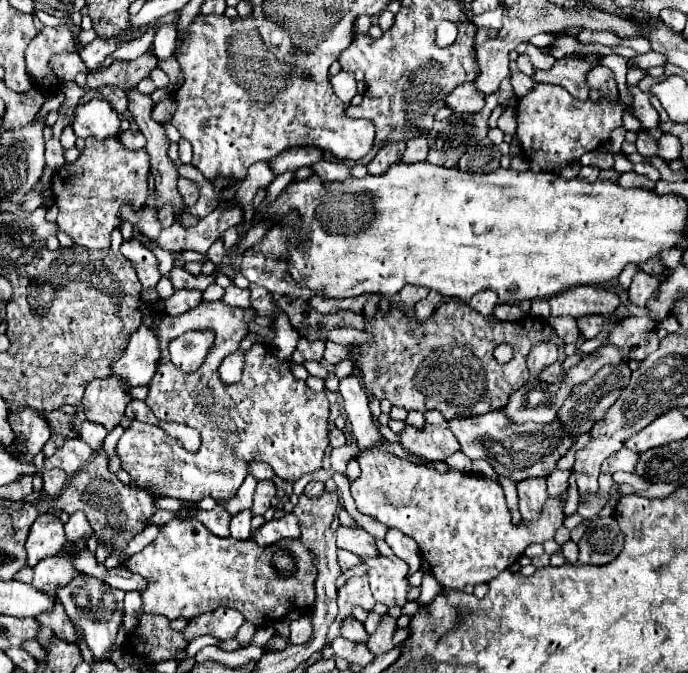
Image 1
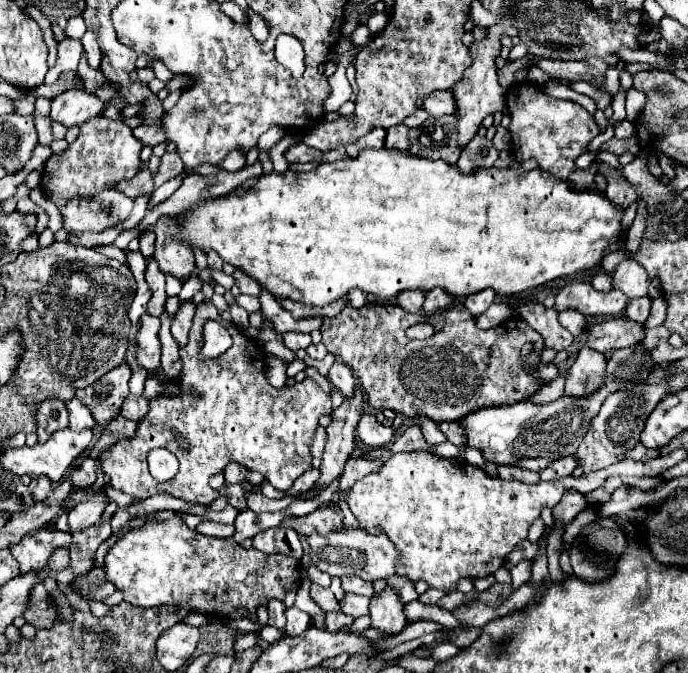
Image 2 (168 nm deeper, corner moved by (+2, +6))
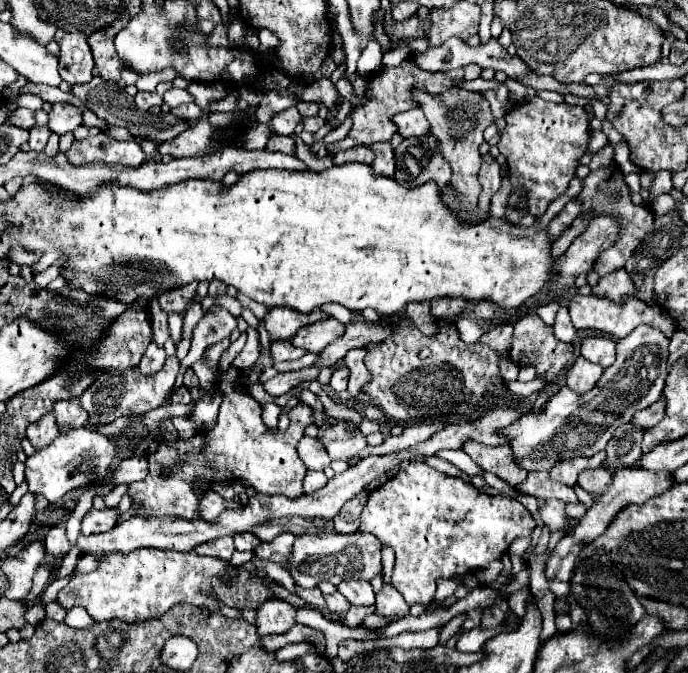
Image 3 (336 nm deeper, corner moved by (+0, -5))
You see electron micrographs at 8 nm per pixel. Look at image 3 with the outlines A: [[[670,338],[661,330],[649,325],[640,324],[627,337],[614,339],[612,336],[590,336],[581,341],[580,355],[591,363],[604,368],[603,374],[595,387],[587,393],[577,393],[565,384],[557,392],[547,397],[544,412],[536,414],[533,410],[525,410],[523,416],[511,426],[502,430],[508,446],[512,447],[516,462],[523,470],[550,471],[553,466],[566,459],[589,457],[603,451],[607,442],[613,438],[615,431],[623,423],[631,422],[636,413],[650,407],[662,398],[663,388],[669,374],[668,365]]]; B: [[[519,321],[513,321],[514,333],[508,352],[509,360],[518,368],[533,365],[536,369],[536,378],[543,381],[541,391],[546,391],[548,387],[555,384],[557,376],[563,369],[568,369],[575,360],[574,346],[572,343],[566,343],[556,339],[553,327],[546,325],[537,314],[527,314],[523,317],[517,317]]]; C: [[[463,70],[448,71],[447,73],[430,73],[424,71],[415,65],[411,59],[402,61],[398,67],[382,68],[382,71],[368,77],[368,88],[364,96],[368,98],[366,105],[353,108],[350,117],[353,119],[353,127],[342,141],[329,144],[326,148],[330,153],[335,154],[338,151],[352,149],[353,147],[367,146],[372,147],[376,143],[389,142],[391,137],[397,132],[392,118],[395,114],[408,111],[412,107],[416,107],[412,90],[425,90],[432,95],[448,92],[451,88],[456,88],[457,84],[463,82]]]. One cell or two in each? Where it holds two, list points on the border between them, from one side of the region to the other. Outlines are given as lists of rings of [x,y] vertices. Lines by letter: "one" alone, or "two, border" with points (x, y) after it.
A: two, border (615, 339), (614, 361), (604, 368)
B: one
C: one

